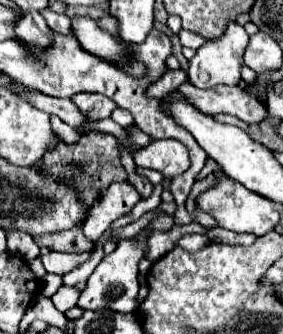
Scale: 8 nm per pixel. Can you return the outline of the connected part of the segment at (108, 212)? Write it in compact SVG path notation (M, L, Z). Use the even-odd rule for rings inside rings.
M129 182L112 183L100 197L98 205L90 209L92 213L84 223L82 231L88 241L98 243L104 231L112 225L112 221L128 213L140 199L140 194Z

